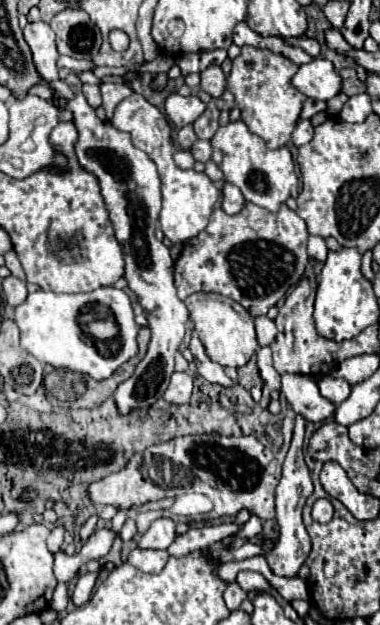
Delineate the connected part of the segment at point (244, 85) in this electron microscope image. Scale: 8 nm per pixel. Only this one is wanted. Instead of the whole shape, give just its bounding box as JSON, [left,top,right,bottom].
[226,46,306,150]

